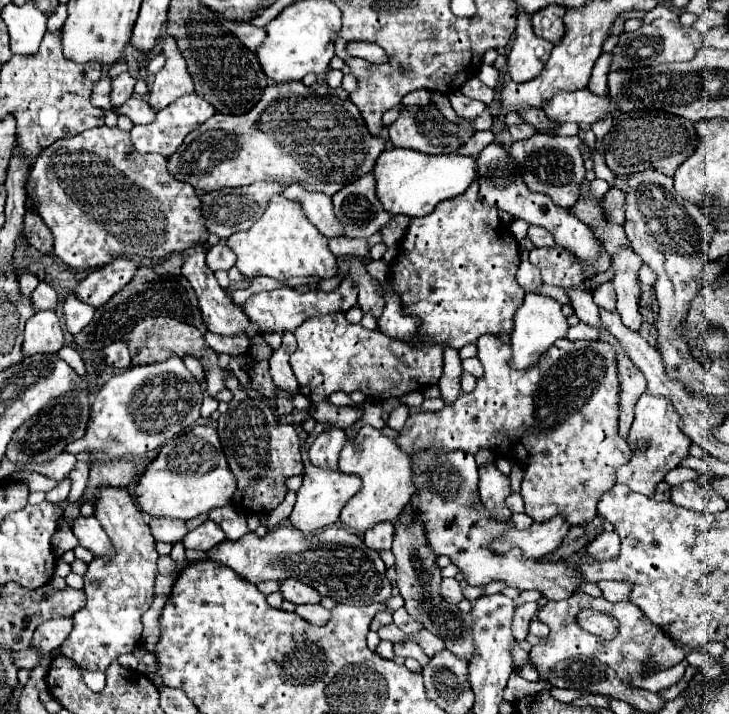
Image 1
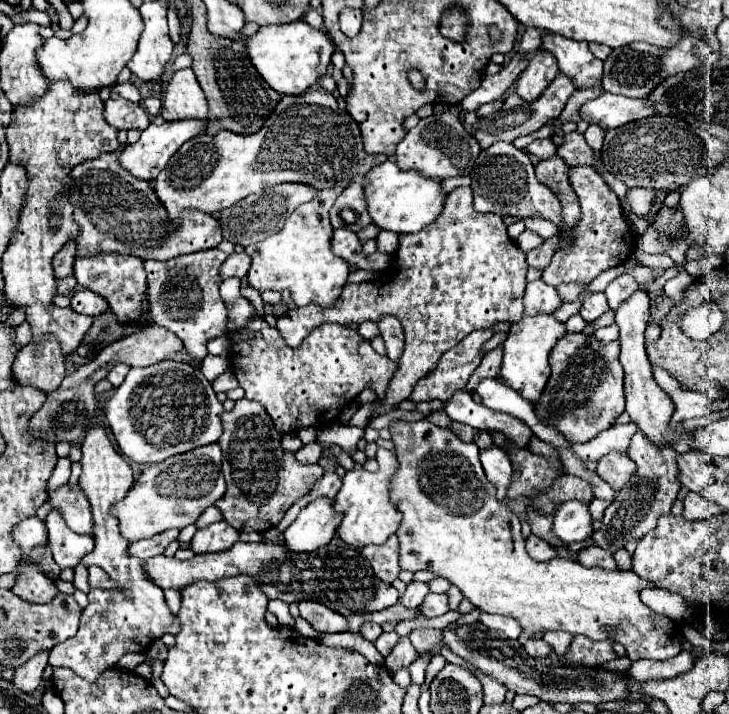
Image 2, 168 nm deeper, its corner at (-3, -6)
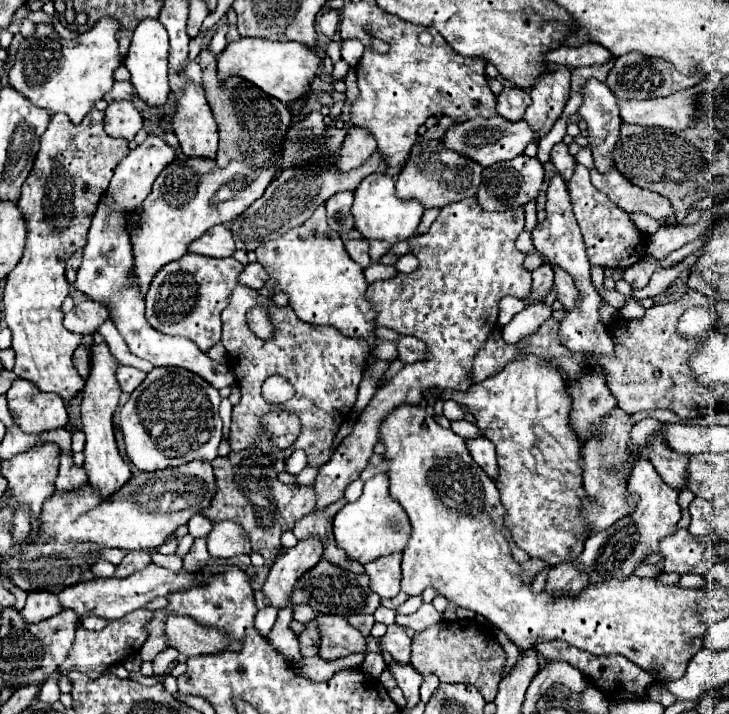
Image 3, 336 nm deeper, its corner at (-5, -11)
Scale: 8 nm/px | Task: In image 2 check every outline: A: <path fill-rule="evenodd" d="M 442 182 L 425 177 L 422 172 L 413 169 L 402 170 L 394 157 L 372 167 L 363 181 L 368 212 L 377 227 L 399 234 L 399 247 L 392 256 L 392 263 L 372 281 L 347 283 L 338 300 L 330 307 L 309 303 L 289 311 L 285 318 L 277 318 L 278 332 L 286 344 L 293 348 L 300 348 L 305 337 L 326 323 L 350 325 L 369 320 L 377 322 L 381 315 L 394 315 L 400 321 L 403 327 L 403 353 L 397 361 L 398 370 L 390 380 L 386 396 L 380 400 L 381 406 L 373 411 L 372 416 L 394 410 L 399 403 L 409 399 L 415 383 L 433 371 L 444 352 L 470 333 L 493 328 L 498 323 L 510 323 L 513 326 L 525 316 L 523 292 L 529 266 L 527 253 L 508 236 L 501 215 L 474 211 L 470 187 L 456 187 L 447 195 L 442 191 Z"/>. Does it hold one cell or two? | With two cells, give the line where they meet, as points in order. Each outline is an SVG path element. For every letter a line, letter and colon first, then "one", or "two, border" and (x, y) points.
A: two, border (447, 195), (441, 212), (432, 222), (416, 232), (399, 234)

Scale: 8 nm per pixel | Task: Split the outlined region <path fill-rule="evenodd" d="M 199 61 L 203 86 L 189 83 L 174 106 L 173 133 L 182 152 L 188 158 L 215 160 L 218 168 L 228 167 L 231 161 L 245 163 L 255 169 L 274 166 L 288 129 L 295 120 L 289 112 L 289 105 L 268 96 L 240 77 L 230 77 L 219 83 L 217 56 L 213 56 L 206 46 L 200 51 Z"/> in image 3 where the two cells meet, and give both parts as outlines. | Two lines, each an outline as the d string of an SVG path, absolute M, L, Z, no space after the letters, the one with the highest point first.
M205 46L199 55L200 66L203 71L203 90L206 101L217 124L219 132L216 164L218 168L228 167L231 161L238 161L251 168L262 169L276 164L279 153L283 148L290 125L295 120L289 105L268 96L254 84L240 77L230 77L219 83L217 76L217 56L213 56Z
M188 84L177 100L173 116L173 133L188 158L216 159L219 132L203 87Z

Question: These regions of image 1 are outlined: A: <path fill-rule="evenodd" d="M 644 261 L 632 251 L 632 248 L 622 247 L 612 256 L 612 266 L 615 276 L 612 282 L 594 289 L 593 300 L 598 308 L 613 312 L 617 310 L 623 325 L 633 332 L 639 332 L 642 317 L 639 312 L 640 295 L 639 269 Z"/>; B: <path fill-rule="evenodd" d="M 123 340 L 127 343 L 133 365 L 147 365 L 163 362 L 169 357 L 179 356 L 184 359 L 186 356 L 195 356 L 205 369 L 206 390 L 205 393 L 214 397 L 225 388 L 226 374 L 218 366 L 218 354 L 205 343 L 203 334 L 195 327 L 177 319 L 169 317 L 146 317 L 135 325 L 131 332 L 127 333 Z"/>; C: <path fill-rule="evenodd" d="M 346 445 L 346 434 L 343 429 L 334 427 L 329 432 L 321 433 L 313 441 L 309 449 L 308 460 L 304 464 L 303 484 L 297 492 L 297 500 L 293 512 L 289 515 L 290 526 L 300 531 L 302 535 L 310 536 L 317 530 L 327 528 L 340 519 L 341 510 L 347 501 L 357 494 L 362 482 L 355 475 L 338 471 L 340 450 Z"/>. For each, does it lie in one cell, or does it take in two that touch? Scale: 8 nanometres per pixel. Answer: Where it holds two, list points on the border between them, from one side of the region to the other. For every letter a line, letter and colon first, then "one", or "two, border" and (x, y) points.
A: two, border (612, 282), (615, 296), (616, 309)
B: one
C: two, border (307, 461), (314, 465), (337, 470)

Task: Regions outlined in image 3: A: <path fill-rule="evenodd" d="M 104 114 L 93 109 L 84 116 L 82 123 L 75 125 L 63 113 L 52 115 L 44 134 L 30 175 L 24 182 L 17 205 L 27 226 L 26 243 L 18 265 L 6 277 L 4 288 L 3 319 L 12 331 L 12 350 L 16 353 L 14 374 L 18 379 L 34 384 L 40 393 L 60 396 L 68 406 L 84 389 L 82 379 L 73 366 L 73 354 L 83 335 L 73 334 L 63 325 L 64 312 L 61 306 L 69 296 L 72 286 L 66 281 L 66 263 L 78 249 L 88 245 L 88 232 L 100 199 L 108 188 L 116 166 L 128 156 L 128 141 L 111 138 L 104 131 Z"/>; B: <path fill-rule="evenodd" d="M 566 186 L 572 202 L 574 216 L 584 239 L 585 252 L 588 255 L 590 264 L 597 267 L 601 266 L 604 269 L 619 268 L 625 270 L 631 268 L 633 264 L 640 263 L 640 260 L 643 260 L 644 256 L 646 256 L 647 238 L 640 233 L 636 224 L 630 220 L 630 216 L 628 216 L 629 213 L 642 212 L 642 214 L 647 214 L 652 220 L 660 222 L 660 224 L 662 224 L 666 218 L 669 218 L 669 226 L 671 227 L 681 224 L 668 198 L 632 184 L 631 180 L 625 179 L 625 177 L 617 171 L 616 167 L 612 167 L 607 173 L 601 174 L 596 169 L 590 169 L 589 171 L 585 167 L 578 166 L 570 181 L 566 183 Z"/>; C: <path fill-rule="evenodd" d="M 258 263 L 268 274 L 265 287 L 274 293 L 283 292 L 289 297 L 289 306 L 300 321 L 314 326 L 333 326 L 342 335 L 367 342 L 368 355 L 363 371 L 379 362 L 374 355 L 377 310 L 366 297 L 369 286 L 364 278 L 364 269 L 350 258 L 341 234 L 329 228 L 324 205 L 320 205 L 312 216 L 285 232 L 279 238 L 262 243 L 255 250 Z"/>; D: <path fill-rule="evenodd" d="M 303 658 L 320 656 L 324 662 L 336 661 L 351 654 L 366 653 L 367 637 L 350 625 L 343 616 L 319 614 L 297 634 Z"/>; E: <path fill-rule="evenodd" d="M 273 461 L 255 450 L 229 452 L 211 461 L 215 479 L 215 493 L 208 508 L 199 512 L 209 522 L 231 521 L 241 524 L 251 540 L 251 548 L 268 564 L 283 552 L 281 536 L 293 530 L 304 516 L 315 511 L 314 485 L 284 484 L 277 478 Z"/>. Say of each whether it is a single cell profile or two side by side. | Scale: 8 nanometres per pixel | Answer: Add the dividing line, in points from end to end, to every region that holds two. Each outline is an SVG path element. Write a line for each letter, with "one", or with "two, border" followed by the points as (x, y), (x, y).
A: one
B: two, border (589, 171), (590, 181), (609, 199), (628, 213)
C: one
D: two, border (315, 618), (320, 635), (317, 654)
E: one

